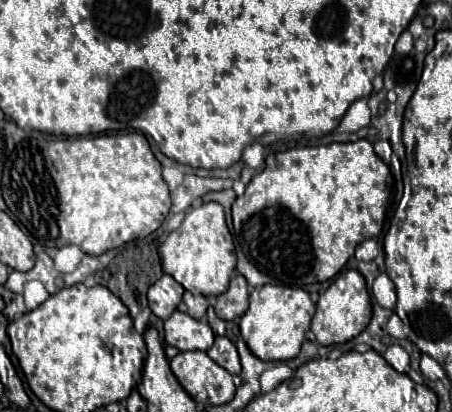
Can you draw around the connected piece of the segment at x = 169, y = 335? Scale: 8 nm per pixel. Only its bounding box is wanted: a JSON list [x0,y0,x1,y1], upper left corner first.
[163,311,215,351]

